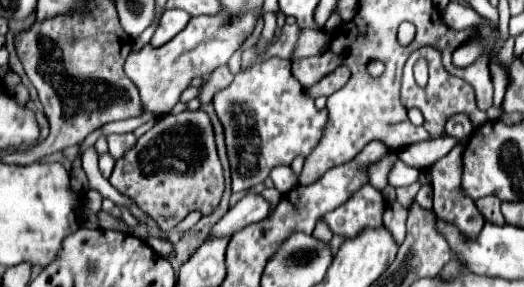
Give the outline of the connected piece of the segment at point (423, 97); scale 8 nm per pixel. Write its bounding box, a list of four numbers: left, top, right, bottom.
[400,46,488,138]

